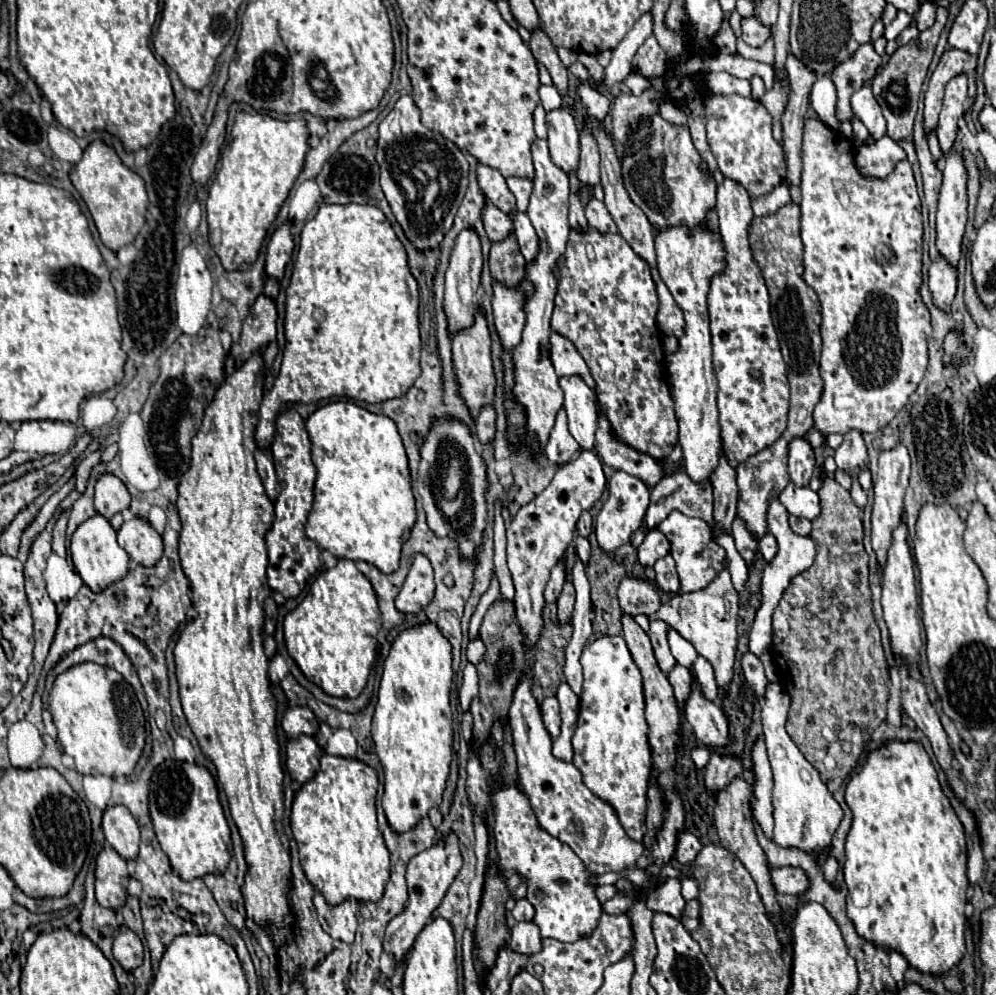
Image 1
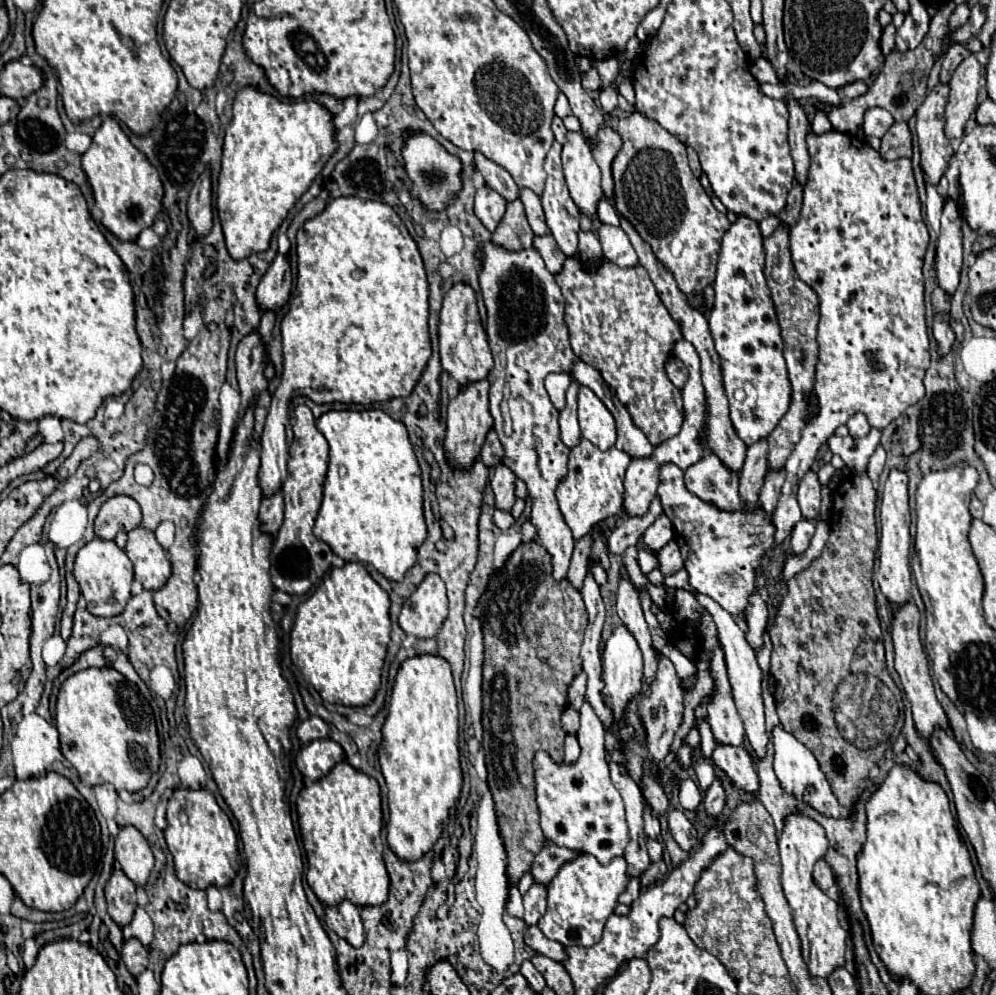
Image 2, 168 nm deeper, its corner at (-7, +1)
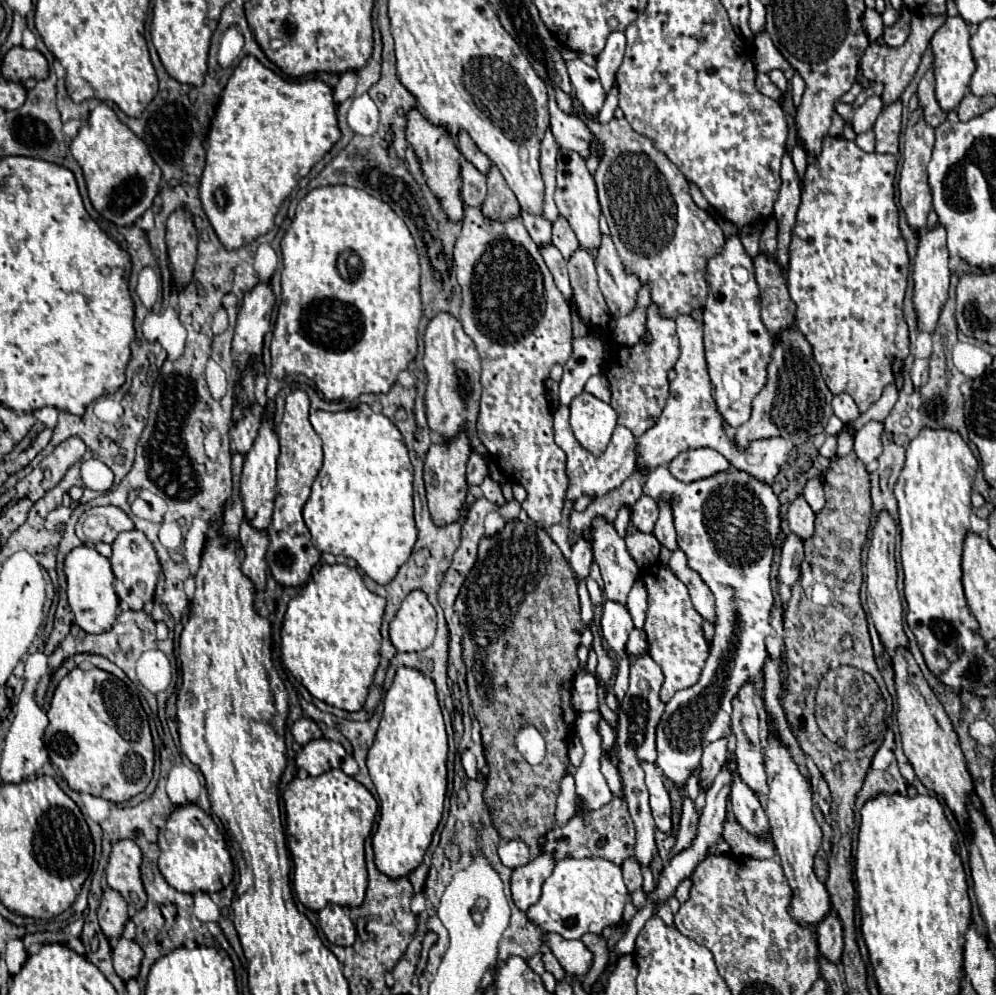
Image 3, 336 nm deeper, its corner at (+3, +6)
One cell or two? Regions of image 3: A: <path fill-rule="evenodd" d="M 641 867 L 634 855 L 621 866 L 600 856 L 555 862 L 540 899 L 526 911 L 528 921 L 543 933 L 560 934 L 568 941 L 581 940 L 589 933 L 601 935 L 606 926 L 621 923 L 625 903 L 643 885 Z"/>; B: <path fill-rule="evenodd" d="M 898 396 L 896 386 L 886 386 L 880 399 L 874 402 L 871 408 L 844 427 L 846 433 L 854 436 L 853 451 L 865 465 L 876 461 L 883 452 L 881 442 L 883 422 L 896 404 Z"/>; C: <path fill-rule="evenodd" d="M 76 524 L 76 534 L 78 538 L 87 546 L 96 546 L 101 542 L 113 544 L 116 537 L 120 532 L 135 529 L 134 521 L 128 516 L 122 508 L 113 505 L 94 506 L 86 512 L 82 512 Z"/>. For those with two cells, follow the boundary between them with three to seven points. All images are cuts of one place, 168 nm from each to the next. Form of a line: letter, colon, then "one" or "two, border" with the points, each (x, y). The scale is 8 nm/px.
A: two, border (621, 866), (622, 879), (629, 895)
B: two, border (882, 423), (868, 421), (853, 435)
C: one

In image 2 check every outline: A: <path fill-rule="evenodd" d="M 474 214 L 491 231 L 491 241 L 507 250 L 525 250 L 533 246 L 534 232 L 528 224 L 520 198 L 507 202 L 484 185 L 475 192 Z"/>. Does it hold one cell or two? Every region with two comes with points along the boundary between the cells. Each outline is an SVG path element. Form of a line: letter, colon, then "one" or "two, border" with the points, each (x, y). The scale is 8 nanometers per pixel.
A: two, border (507, 202), (505, 210), (492, 232)

